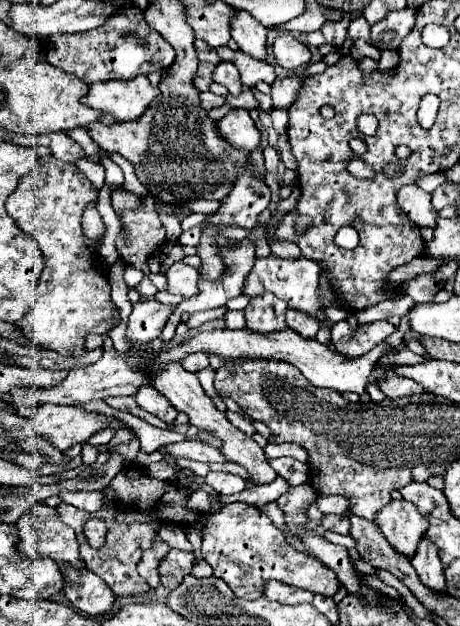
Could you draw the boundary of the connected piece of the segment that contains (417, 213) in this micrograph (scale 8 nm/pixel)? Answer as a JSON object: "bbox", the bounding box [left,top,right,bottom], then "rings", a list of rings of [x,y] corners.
{"bbox":[397,185,437,227],"rings":[[[405,185],[397,193],[399,207],[407,213],[411,221],[415,221],[419,227],[435,227],[437,211],[431,205],[431,195],[419,189],[417,185]]]}

